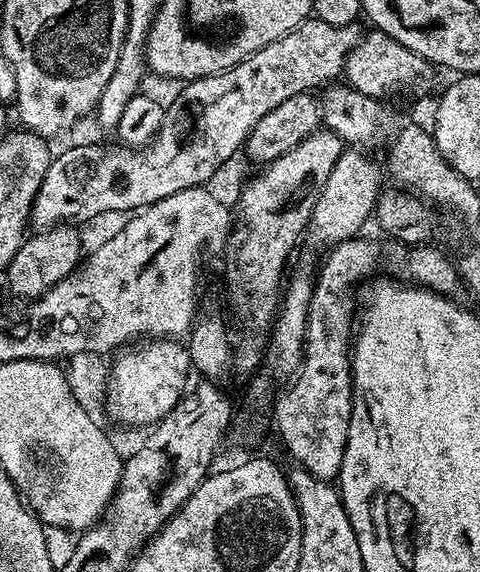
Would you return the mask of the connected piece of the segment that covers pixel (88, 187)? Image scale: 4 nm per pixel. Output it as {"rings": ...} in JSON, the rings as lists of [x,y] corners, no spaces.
{"rings":[[[307,18],[298,28],[284,34],[284,38],[268,42],[268,46],[256,50],[256,54],[244,58],[236,66],[183,83],[179,87],[182,89],[178,97],[171,104],[165,105],[160,130],[143,148],[101,148],[98,144],[78,144],[75,148],[64,149],[59,156],[57,153],[50,161],[48,174],[44,174],[44,182],[40,182],[40,188],[36,190],[36,198],[30,207],[29,223],[35,229],[45,230],[63,222],[94,220],[105,212],[130,214],[156,203],[160,198],[168,198],[168,194],[180,194],[180,190],[206,186],[224,162],[237,157],[237,152],[245,145],[246,136],[256,126],[256,122],[268,114],[268,110],[276,110],[280,102],[301,92],[321,89],[343,75],[346,56],[364,35],[363,29],[358,27],[357,23],[328,26],[328,22],[323,20]]]}

